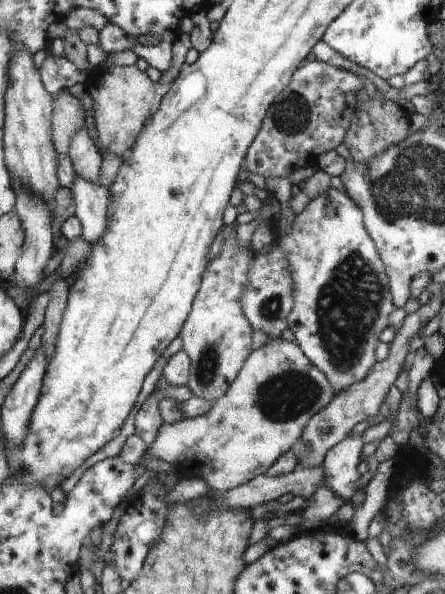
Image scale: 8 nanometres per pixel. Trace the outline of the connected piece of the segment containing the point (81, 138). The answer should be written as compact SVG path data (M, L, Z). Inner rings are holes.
M82 129L72 139L67 153L71 159L74 171L78 176L93 184L98 184L100 167L102 167L102 156L89 137L86 129Z

